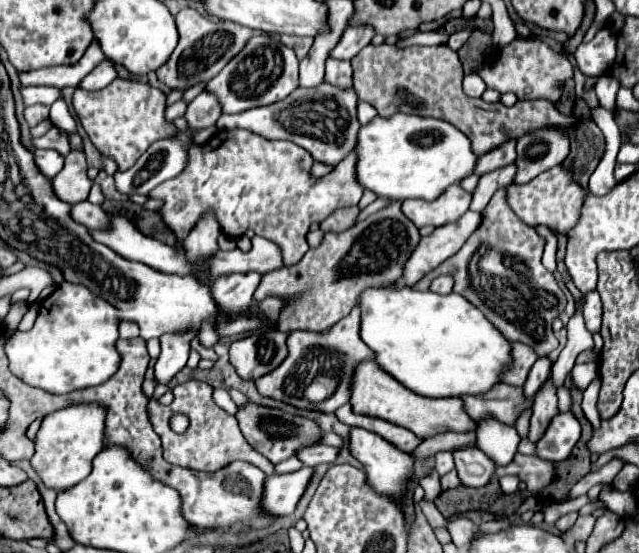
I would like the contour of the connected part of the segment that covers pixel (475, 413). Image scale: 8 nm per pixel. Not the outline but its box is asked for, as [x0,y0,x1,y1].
[461,384,531,424]

